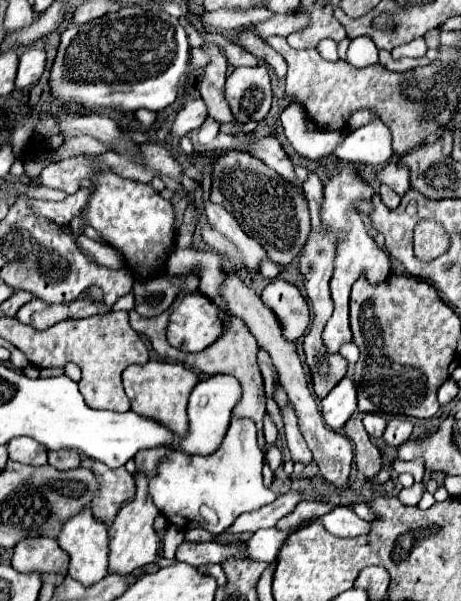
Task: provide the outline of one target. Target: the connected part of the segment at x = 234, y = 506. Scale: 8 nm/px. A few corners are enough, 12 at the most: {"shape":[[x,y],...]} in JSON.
{"shape":[[249,419],[217,455],[167,453],[147,493],[182,530],[225,531],[277,497]]}

